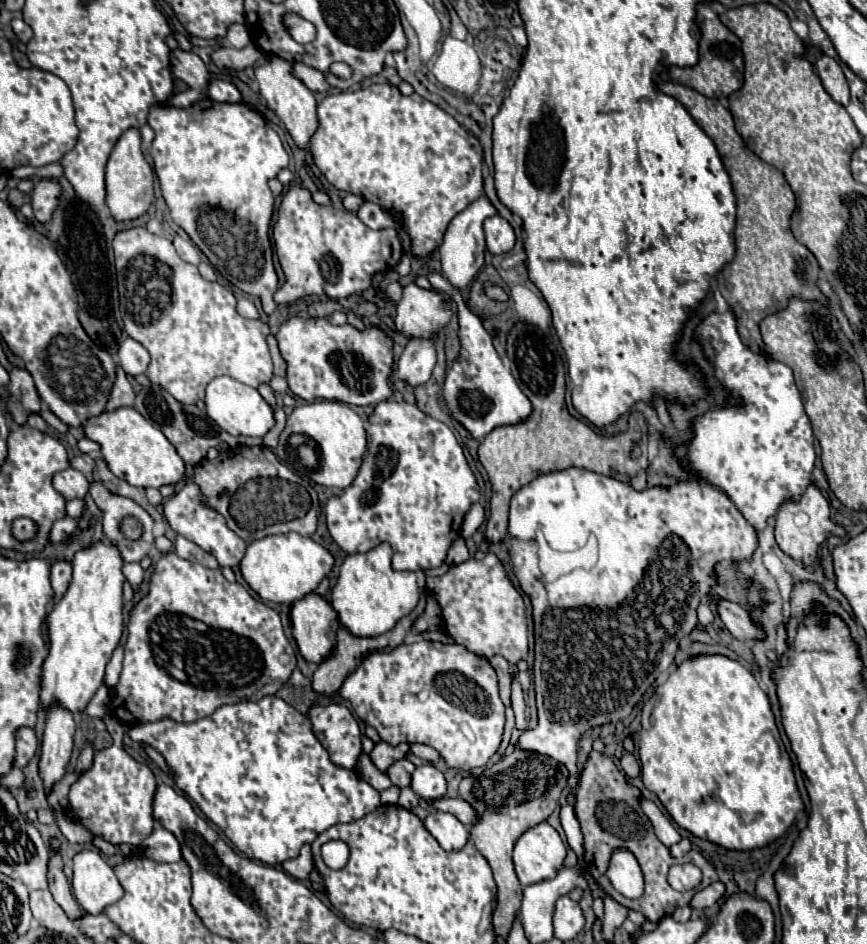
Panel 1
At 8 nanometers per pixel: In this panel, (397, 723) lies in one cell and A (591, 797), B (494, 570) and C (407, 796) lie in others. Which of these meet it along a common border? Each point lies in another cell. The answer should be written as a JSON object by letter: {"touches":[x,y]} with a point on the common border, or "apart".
{"A":"apart","B":{"touches":[471,651]},"C":"apart"}

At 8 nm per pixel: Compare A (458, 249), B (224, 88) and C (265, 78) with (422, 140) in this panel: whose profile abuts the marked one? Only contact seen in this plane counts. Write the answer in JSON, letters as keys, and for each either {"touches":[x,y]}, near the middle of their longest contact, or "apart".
{"A":{"touches":[455,215]},"B":"apart","C":{"touches":[318,124]}}

